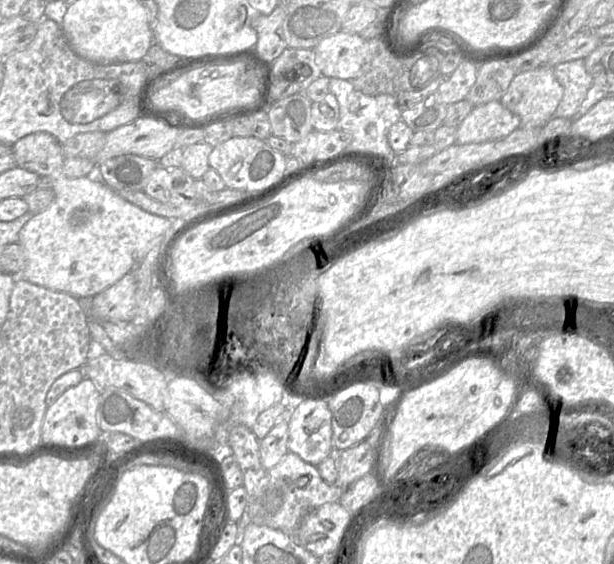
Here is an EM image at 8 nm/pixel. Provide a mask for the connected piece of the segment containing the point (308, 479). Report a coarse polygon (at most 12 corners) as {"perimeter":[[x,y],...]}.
{"perimeter":[[288,452],[238,526],[294,535],[304,517],[344,488]]}

